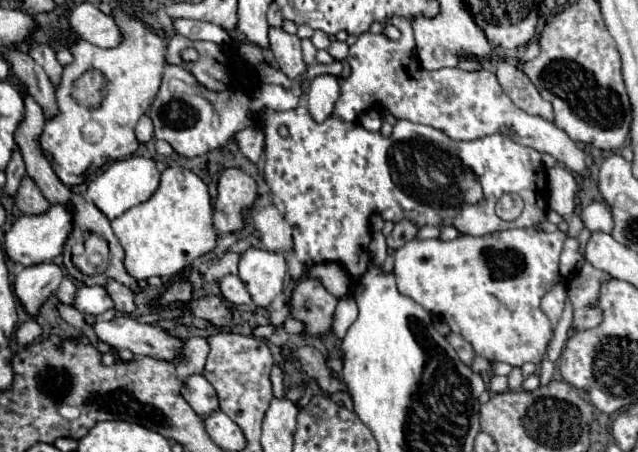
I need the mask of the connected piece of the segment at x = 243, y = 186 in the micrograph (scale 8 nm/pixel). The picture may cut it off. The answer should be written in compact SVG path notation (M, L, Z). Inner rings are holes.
M225 169L217 183L213 227L217 233L235 233L243 229L243 209L257 199L257 183L241 169Z

